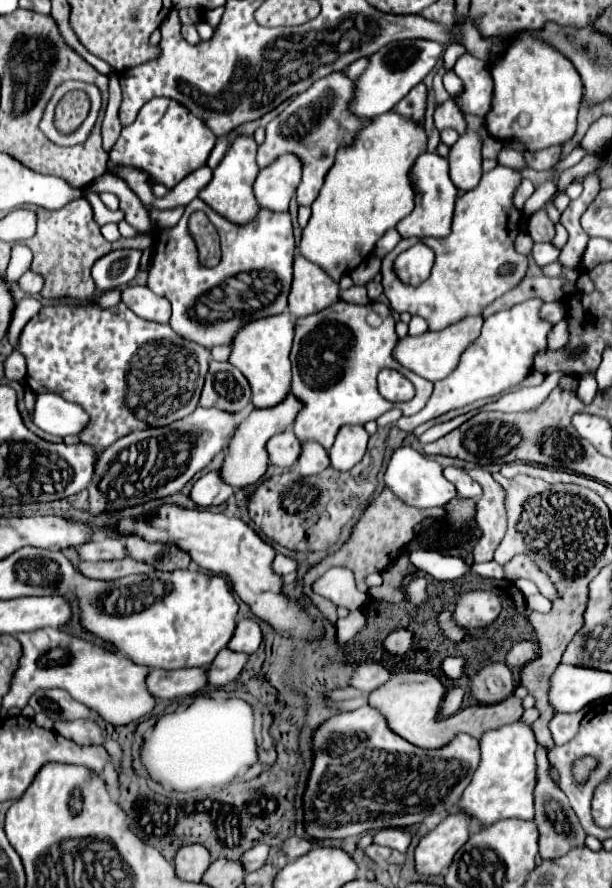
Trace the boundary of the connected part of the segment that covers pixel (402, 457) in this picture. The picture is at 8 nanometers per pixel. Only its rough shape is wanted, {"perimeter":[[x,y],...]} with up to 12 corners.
{"perimeter":[[394,450],[384,482],[408,506],[444,508],[458,496],[442,464]]}

